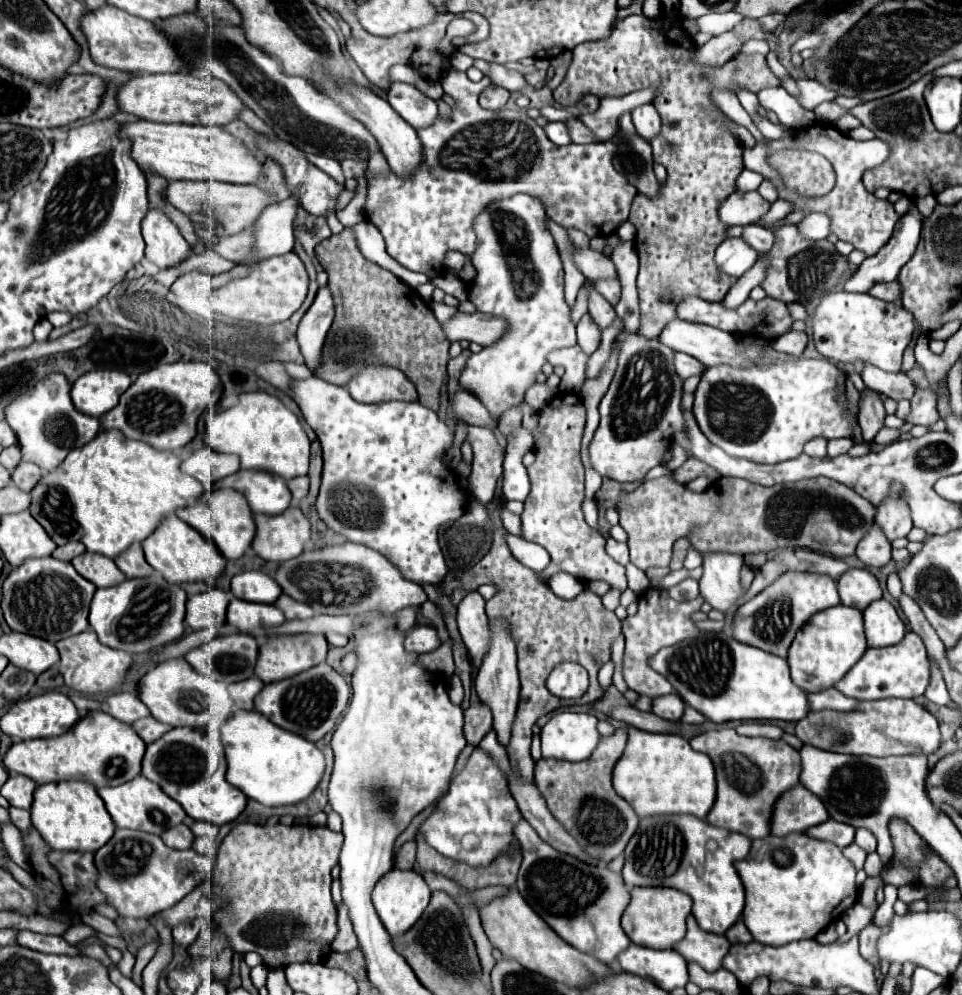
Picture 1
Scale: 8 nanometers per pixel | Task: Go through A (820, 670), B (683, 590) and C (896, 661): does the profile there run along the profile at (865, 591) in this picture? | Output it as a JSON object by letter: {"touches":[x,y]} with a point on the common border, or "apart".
{"A":{"touches":[851,606]},"B":"apart","C":"apart"}

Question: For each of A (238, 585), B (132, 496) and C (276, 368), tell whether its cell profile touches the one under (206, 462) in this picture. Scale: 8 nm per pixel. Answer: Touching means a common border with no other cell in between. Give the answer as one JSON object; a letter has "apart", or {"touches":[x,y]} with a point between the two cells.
{"A":"apart","B":{"touches":[192,477]},"C":"apart"}

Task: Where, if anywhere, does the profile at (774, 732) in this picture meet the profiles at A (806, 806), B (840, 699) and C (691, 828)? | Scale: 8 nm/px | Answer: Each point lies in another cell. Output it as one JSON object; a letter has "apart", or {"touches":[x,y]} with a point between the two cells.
{"A":"apart","B":"apart","C":"apart"}

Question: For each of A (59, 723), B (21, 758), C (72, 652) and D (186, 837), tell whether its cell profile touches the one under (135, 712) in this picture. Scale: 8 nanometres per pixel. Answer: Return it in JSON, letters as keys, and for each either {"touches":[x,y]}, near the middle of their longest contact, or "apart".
{"A":"apart","B":{"touches":[116,718]},"C":{"touches":[112,692]},"D":"apart"}

